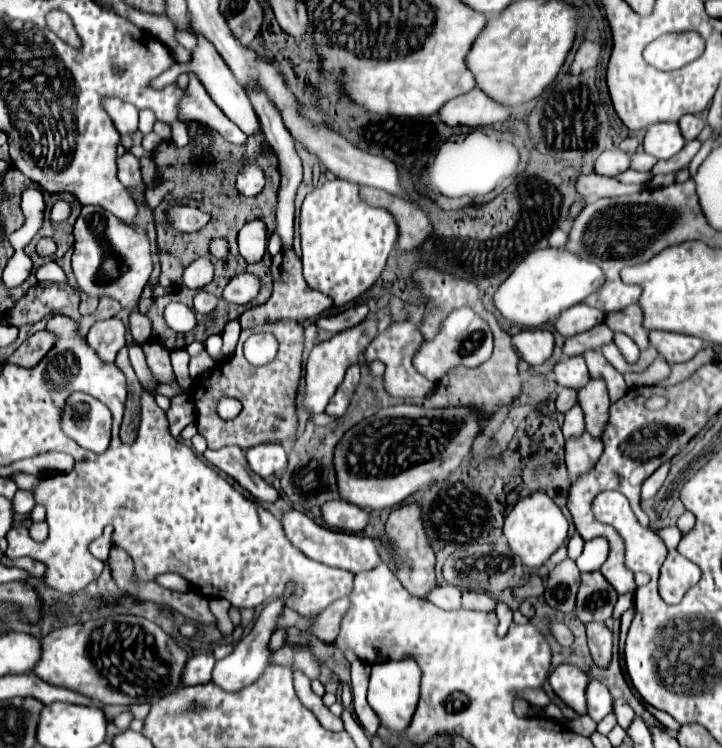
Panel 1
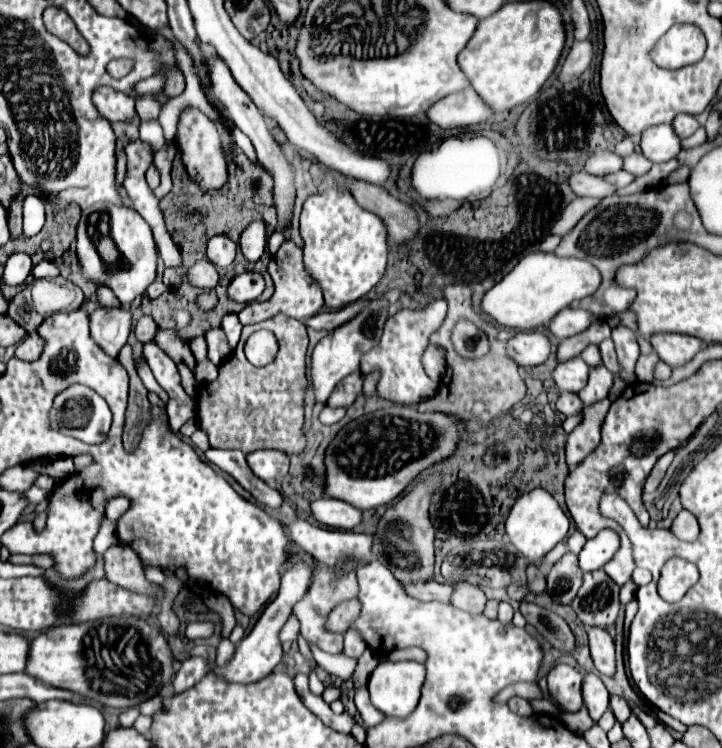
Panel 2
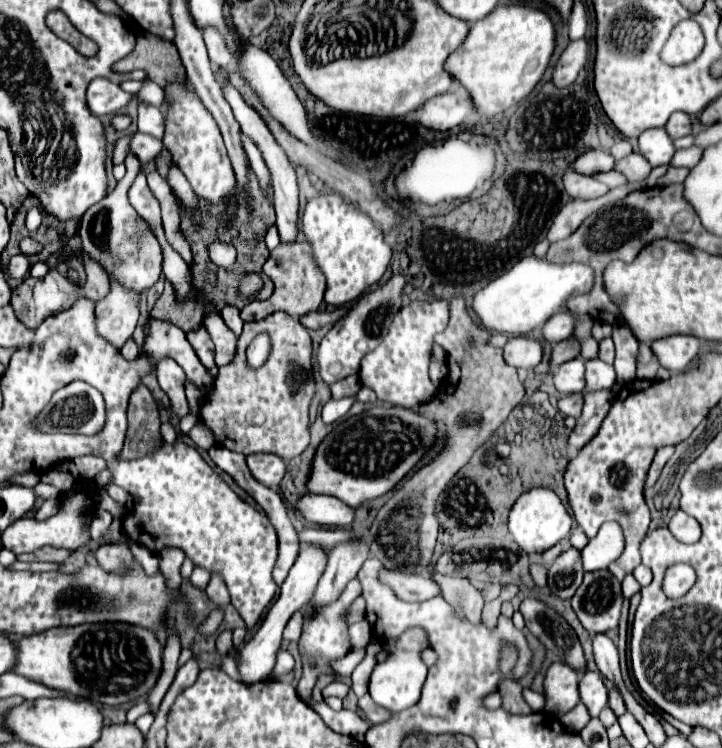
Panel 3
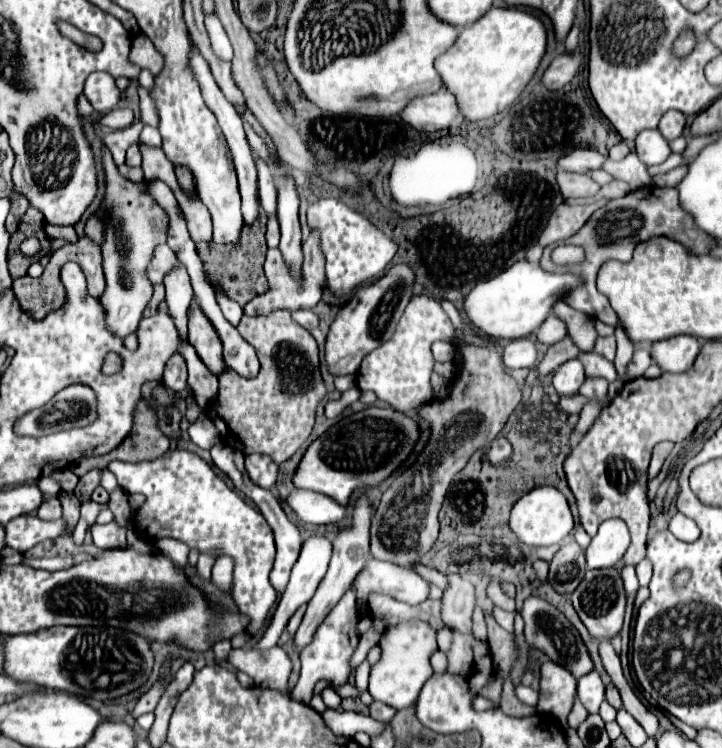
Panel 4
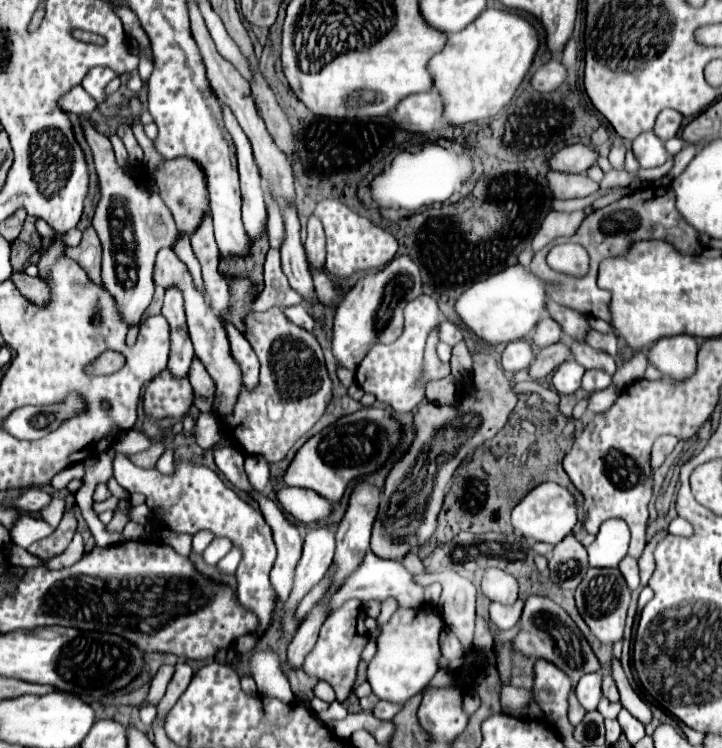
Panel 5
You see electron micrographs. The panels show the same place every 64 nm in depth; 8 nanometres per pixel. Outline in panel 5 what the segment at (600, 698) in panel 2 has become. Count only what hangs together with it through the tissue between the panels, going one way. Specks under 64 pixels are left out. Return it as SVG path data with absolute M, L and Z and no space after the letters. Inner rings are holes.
M594 672L594 674L582 676L580 682L578 682L578 686L576 686L576 696L578 696L580 704L586 710L596 710L600 698L602 698L600 680L602 680L602 672Z

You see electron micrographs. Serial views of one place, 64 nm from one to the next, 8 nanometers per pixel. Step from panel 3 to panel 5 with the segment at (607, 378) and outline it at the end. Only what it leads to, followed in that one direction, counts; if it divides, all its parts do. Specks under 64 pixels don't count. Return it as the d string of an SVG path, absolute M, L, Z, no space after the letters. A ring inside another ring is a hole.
M578 340L572 342L570 350L572 350L572 358L574 358L578 364L582 364L584 368L602 368L602 370L606 370L608 374L614 374L614 372L616 372L616 362L614 362L614 358L612 358L608 352L604 352L604 350L596 350L596 348L592 348L590 344L578 342Z

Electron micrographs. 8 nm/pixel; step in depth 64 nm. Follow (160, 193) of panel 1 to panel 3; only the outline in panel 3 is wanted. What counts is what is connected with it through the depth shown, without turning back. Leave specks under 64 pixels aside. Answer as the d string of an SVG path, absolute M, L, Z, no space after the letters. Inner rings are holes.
M164 147L161 152L158 154L159 156L156 159L157 164L157 172L166 179L166 174L168 173L168 164L172 163L172 158L170 153Z

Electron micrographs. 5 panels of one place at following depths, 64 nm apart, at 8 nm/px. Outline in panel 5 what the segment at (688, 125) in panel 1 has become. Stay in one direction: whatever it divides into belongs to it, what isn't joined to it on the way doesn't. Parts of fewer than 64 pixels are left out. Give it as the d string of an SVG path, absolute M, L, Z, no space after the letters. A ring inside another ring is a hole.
M662 110L654 122L654 134L660 140L668 140L678 134L680 122L682 122L682 116L676 110Z

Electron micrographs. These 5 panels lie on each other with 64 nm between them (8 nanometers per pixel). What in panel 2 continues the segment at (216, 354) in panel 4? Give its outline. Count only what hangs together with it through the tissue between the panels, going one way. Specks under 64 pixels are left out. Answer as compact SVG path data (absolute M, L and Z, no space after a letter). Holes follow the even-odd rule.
M196 336L190 340L190 348L192 348L192 354L198 362L206 360L208 358L208 346L206 346L206 338L204 336Z

